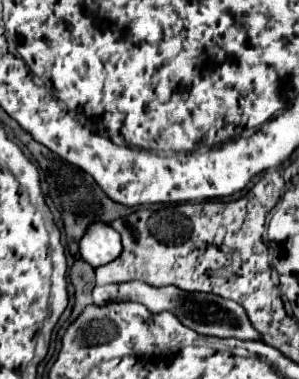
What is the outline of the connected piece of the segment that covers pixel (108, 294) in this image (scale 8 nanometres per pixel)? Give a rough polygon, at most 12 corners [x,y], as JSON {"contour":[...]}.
{"contour":[[140,281],[94,287],[94,305],[136,301],[220,339],[262,341],[242,305]]}

